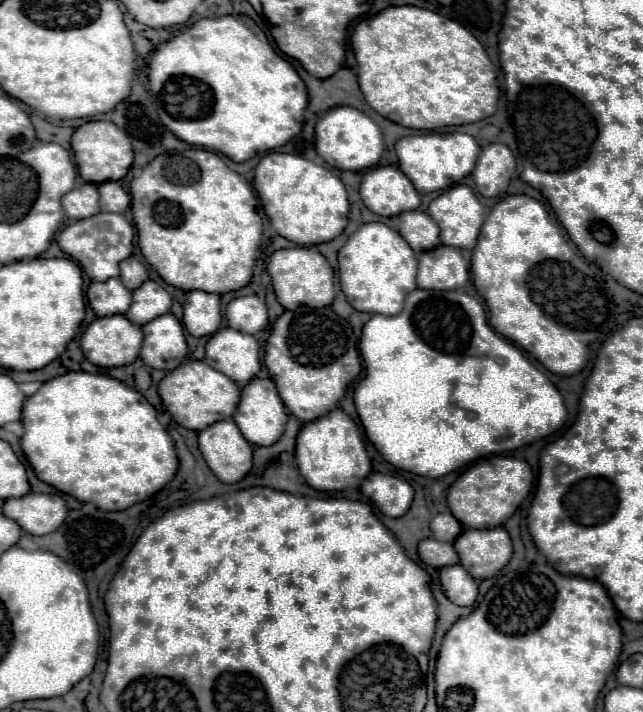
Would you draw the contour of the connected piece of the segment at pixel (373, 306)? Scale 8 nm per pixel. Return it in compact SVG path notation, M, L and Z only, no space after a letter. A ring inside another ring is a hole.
M364 223L338 251L340 285L356 311L398 315L402 311L406 295L416 289L412 277L416 277L416 255L410 245L398 235L398 231L384 223Z

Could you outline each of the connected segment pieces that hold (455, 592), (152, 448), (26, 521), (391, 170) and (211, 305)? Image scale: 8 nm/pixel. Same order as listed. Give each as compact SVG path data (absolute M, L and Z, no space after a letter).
M462 565L442 567L440 585L444 589L444 595L456 605L474 605L478 597L478 585Z
M70 371L46 381L38 393L30 395L24 403L22 409L22 425L24 425L24 435L21 438L22 451L28 459L28 463L32 465L34 473L38 475L38 479L42 479L44 483L56 487L62 493L68 493L72 497L76 497L82 503L92 503L102 511L124 511L128 507L132 507L134 503L140 503L148 497L152 497L154 493L158 493L168 481L172 481L172 477L176 475L178 469L178 457L176 457L176 449L174 449L174 441L172 437L166 433L166 429L160 425L160 421L156 419L156 409L144 399L144 395L140 395L136 389L124 385L118 379L112 379L108 375L92 375L86 371Z
M28 493L18 499L6 499L2 511L26 533L48 535L64 523L68 507L60 495Z
M374 167L362 177L360 197L364 205L382 217L418 209L420 195L398 167Z
M188 291L182 321L192 337L214 335L222 323L220 295L204 291Z

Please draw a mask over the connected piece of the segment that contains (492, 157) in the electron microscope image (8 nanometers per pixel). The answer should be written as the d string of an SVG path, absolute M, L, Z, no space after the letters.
M490 143L488 147L484 147L472 173L478 193L484 197L504 195L510 185L514 167L516 167L514 155L506 145Z

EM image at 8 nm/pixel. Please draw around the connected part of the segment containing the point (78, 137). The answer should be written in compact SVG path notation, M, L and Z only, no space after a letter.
M86 121L84 125L80 125L72 135L72 151L76 157L80 177L96 185L104 181L124 179L134 161L134 153L132 153L128 135L110 121Z

